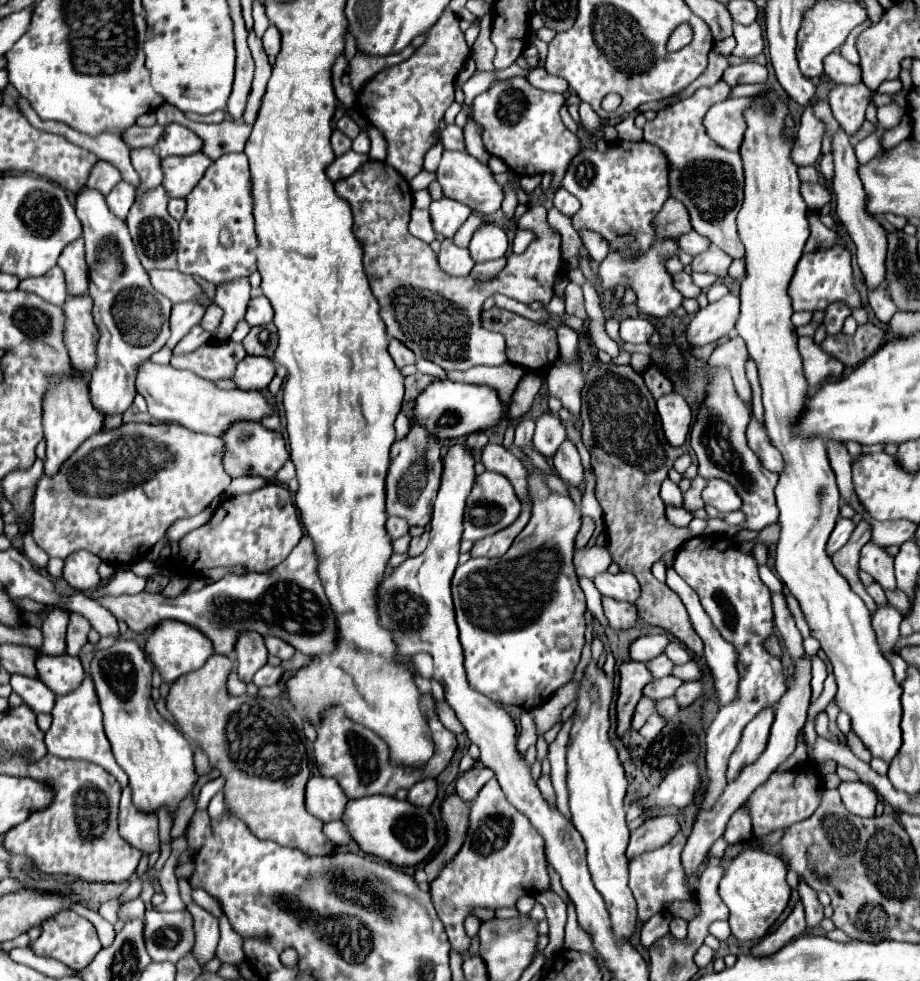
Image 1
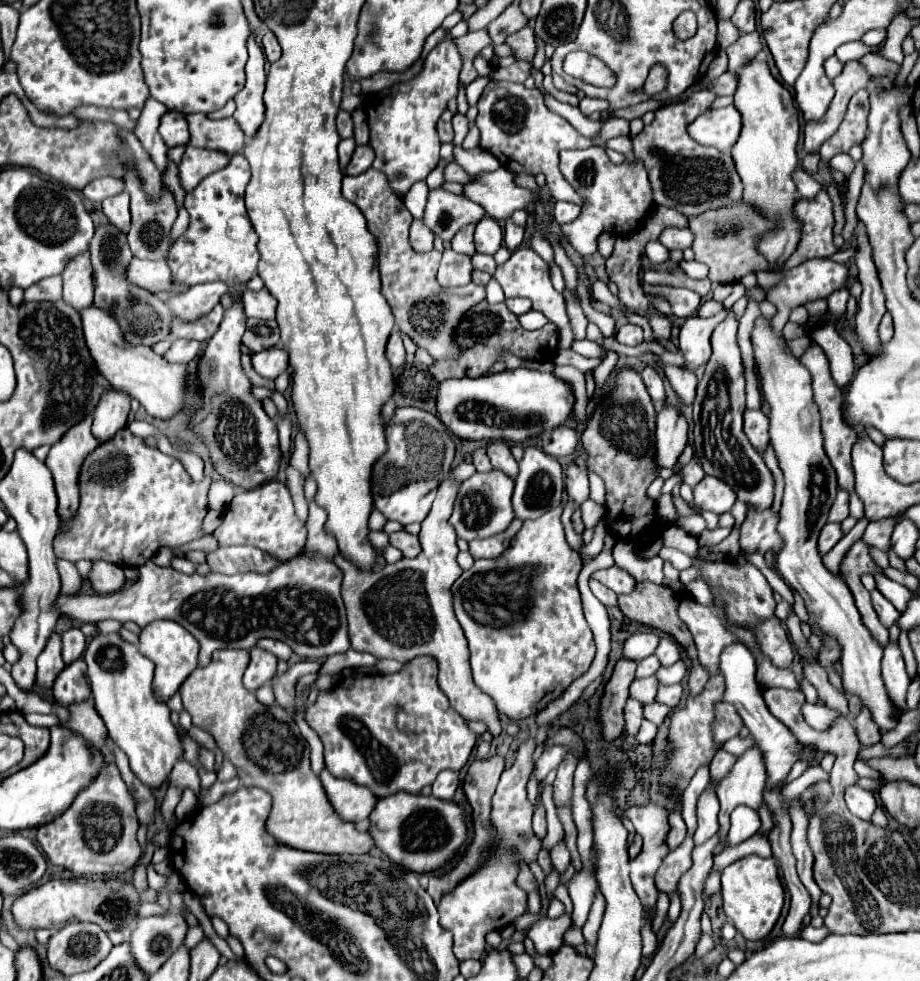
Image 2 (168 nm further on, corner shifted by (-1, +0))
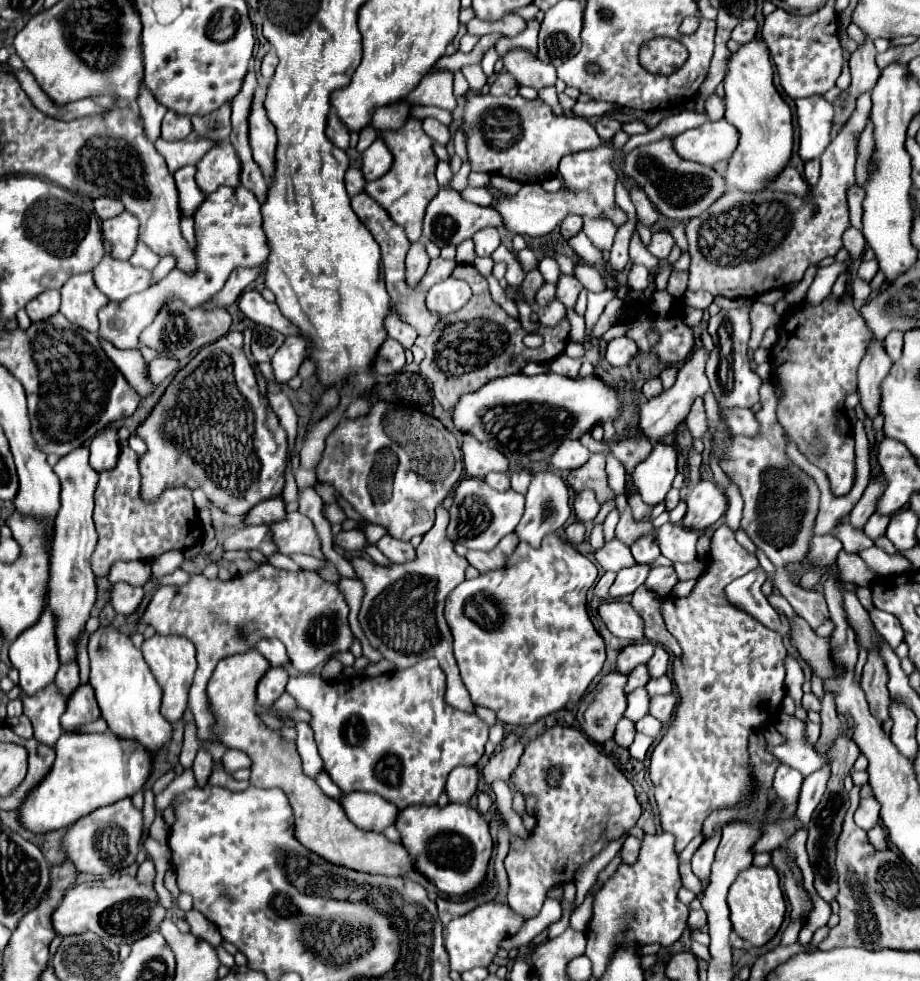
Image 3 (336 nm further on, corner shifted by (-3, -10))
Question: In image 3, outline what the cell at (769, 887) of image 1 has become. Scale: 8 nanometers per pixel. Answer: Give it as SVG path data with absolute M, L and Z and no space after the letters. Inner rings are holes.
M750 866L738 874L734 884L728 892L728 906L730 906L730 922L734 932L746 940L752 946L764 946L774 938L778 932L784 914L786 914L786 902L780 890L780 878L774 866Z

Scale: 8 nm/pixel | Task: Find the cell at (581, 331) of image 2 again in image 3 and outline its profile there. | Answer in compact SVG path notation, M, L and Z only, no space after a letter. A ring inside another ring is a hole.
M560 276L560 282L556 286L556 298L566 306L566 308L574 308L576 306L576 300L578 300L578 294L582 290L580 282L576 282L576 278L572 276Z

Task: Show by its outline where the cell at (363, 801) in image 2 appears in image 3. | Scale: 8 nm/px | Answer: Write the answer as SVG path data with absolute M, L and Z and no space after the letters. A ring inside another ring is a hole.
M352 792L342 794L340 804L346 812L346 816L362 830L382 832L386 826L394 824L398 808L378 794L370 792Z

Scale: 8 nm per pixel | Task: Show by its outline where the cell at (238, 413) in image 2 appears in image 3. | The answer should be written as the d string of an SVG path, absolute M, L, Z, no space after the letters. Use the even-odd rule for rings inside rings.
M228 332L212 346L202 348L184 368L176 372L158 406L138 428L138 436L148 446L148 452L140 458L140 472L144 480L142 494L146 500L154 500L170 486L188 486L190 490L202 488L214 506L222 508L226 514L238 516L246 514L258 502L282 494L286 458L278 456L278 448L274 450L276 440L266 426L266 406L260 398L256 376L242 346L242 334Z

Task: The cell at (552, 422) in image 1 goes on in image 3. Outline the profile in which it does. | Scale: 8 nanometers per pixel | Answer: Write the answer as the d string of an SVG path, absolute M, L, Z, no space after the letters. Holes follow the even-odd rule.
M564 440L558 446L556 454L552 454L550 462L556 470L574 470L580 468L588 460L588 456L588 448L584 448L578 440Z

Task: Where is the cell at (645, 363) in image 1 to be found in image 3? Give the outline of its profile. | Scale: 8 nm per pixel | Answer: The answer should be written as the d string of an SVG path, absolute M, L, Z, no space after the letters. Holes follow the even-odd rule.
M554 252L552 257L558 262L560 270L569 276L574 276L575 265L571 258L561 254L560 252Z

